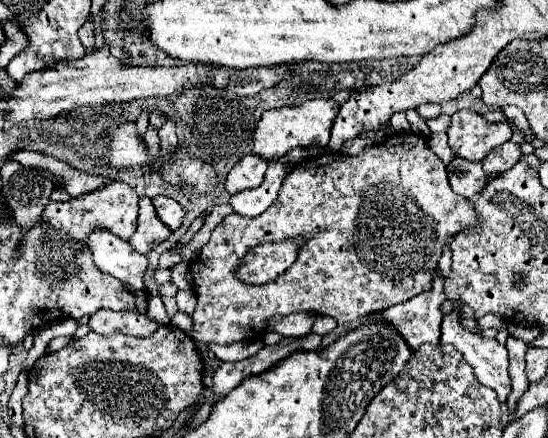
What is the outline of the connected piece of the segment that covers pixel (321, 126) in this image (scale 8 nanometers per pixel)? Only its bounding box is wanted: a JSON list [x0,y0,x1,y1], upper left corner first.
[253,100,339,160]

